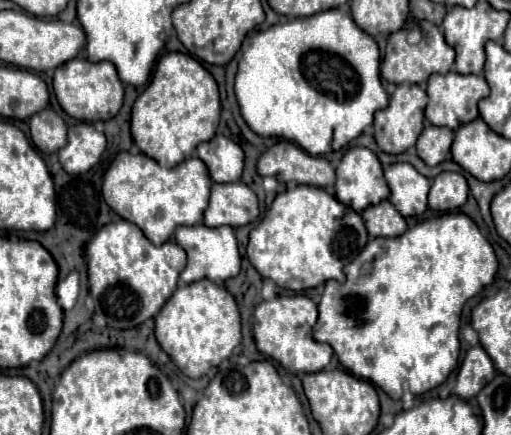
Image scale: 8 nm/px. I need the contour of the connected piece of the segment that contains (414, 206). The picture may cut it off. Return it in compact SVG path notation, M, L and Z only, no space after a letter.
M393 163L385 169L385 179L391 189L389 201L403 217L421 215L427 209L429 179L423 177L411 163Z

